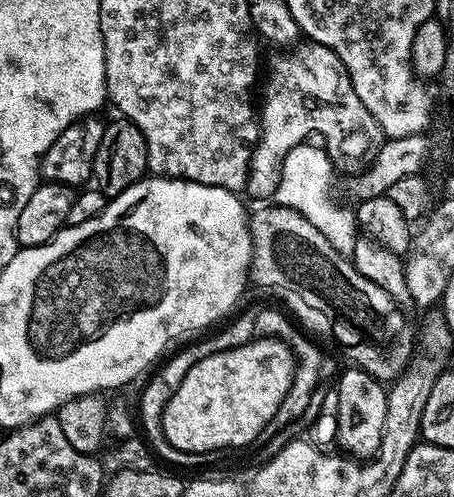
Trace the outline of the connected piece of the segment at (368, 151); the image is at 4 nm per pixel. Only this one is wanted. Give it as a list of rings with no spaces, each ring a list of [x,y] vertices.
[[[306,44],[284,52],[287,53],[284,57],[272,63],[271,74],[267,77],[267,94],[263,97],[263,105],[261,101],[259,139],[251,153],[251,170],[247,173],[245,190],[248,198],[256,197],[259,203],[274,196],[279,177],[283,174],[285,155],[293,147],[304,144],[310,138],[307,137],[310,133],[323,136],[322,144],[328,154],[343,157],[337,161],[342,172],[344,169],[356,175],[364,172],[365,165],[351,157],[360,157],[364,163],[370,162],[385,140],[383,129],[377,119],[373,119],[369,107],[357,99],[357,91],[339,56],[324,45]]]

